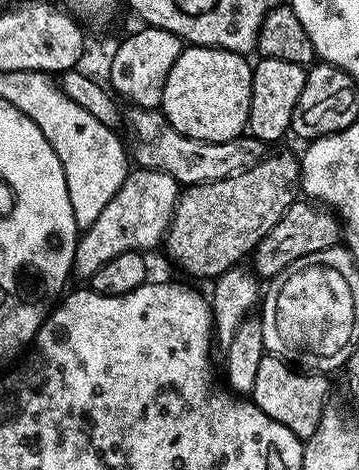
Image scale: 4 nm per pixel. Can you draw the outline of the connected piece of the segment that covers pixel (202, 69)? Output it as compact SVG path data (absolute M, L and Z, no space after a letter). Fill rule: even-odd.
M184 47L167 75L161 111L181 134L205 142L229 142L244 135L251 105L253 64L242 52Z

